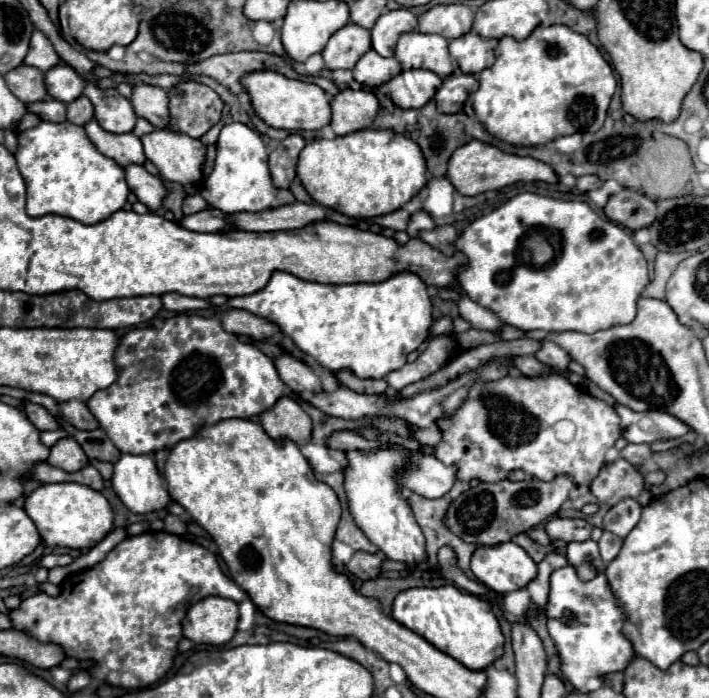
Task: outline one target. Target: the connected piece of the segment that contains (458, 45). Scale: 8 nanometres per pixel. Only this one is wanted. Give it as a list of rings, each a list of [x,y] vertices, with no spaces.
[[[469,32],[451,40],[449,52],[465,74],[479,74],[481,70],[489,68],[495,60],[491,40],[481,38],[475,32]]]

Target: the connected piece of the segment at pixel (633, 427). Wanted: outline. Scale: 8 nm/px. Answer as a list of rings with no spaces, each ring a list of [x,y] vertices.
[[[615,406],[621,418],[621,436],[633,444],[651,444],[655,440],[675,440],[691,432],[691,428],[661,410],[633,412],[625,406]]]

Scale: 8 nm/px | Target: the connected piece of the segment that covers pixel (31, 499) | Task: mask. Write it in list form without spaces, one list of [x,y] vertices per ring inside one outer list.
[[[43,484],[25,498],[25,512],[35,522],[43,542],[51,548],[85,550],[97,546],[113,528],[113,510],[103,494],[97,490],[75,484]]]

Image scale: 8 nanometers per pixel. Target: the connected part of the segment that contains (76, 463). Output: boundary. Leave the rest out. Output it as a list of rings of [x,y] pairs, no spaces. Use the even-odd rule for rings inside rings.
[[[61,438],[55,446],[51,446],[47,464],[61,468],[65,472],[77,472],[89,464],[89,458],[73,438]]]

